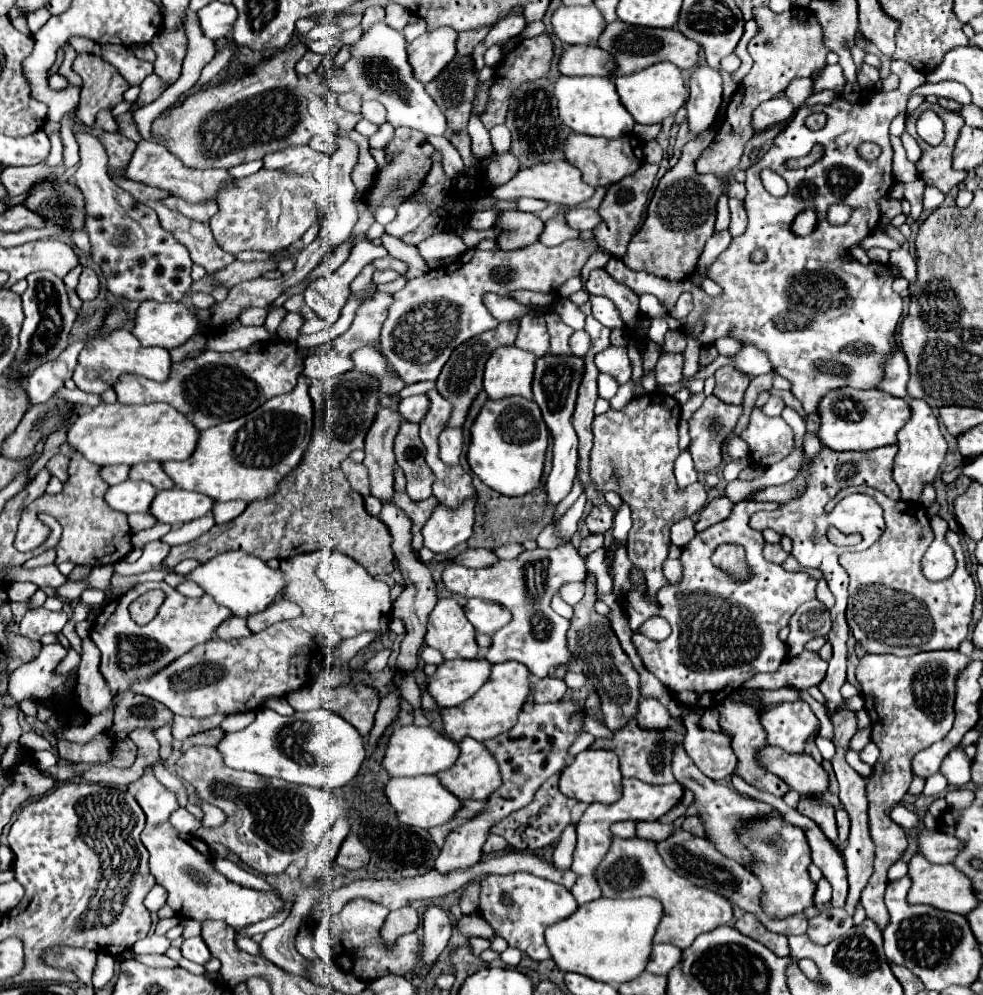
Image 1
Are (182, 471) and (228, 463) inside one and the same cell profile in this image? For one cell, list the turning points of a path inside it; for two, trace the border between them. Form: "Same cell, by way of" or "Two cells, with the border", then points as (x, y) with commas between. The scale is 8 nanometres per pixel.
Same cell, by way of (206, 467)

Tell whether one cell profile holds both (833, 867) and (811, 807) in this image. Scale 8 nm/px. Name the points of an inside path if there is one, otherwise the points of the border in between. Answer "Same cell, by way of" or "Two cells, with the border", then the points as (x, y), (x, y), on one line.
Two cells, with the border (796, 808), (801, 814), (811, 818), (831, 841), (831, 844), (834, 844), (837, 850), (842, 853)

